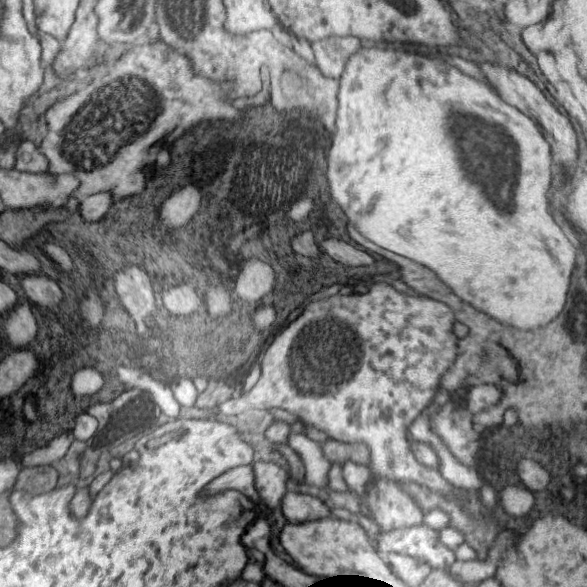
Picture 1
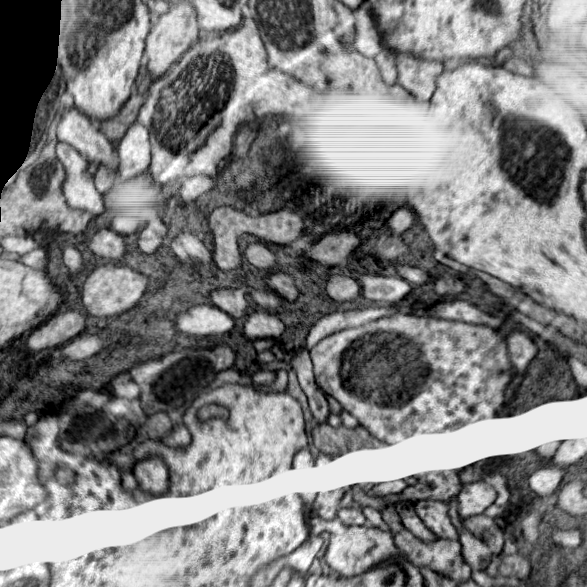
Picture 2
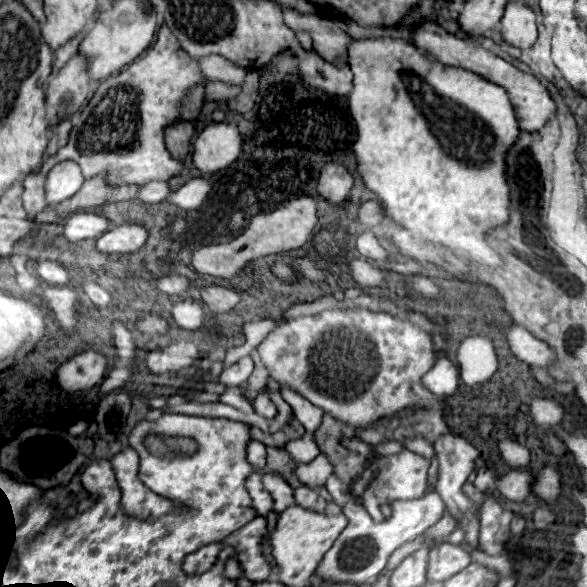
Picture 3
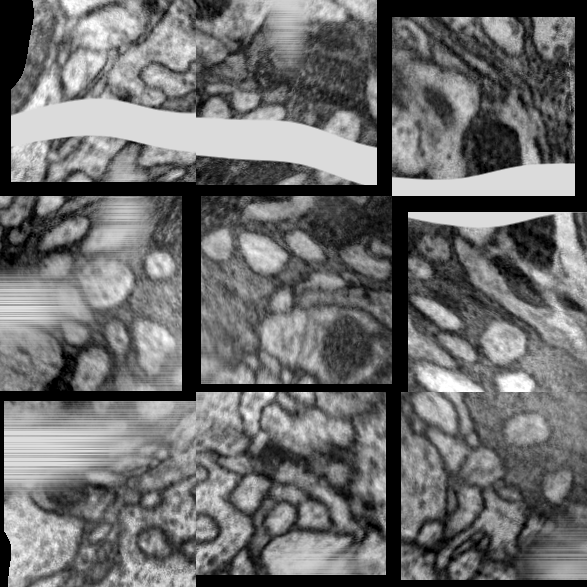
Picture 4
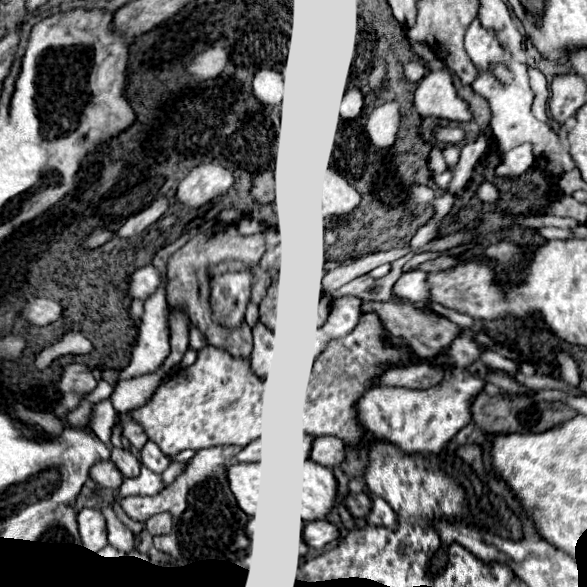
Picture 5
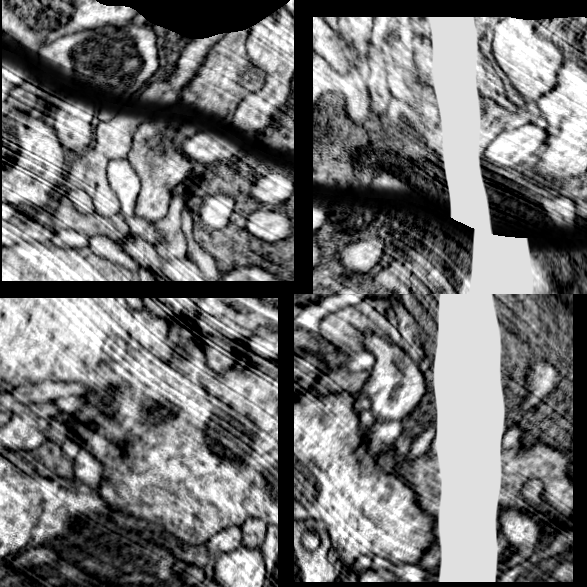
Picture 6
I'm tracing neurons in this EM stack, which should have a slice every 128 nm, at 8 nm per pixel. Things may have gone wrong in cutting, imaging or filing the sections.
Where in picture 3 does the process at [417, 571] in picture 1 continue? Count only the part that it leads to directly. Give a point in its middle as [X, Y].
[412, 573]

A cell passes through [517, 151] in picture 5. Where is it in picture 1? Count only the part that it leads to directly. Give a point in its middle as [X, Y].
[29, 160]

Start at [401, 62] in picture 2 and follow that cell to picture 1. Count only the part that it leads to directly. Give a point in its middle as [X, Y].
[332, 56]

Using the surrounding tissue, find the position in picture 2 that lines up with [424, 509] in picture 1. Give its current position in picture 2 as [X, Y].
[448, 529]

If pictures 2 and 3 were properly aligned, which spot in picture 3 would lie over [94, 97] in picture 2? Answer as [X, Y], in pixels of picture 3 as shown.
[3, 127]

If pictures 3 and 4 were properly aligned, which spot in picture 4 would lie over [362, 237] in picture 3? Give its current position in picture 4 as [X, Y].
[365, 230]

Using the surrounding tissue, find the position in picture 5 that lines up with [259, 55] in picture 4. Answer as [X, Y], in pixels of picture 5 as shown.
[385, 31]

